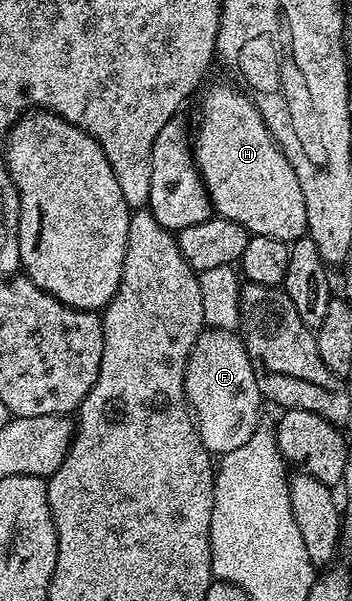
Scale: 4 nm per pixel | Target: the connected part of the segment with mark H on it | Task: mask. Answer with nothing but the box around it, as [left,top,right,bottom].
[192,85,307,243]

